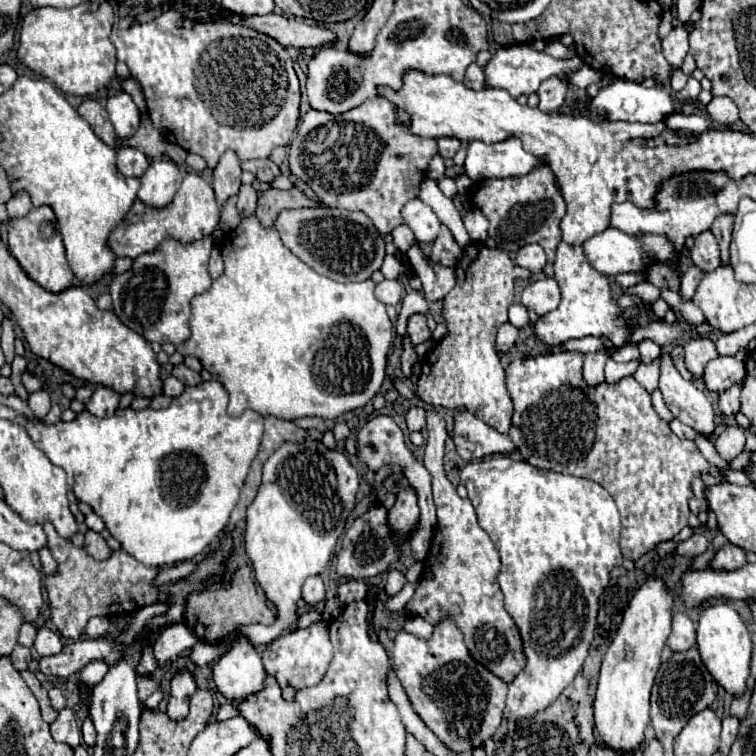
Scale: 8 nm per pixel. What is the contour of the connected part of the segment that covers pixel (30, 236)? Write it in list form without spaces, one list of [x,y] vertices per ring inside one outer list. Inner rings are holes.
[[[49,206],[33,208],[25,218],[9,220],[7,234],[9,234],[11,256],[15,256],[15,260],[21,264],[21,268],[27,272],[31,280],[35,280],[39,286],[43,286],[49,292],[63,292],[71,286],[73,272],[67,264],[65,246],[57,230],[57,220]]]

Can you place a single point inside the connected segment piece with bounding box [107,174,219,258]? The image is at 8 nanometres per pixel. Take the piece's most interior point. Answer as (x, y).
(193, 214)

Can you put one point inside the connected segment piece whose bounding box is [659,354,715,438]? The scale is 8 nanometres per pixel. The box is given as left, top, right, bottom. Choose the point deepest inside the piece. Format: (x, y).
(687, 403)

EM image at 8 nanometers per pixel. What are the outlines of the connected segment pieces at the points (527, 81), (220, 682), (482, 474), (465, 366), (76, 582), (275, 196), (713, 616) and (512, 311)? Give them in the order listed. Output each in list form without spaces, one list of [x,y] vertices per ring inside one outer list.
[[[517,44],[517,46],[507,46],[507,48],[499,48],[495,52],[495,56],[487,62],[485,66],[485,76],[491,88],[501,88],[507,90],[513,98],[525,94],[533,94],[539,90],[541,82],[545,82],[551,76],[557,76],[563,82],[569,82],[571,76],[583,68],[583,60],[579,56],[571,56],[571,58],[553,58],[549,54],[537,52],[527,44]]]
[[[239,638],[213,668],[217,690],[231,702],[241,702],[265,688],[265,668],[255,648]]]
[[[511,456],[469,462],[461,470],[461,484],[469,492],[479,526],[489,534],[499,552],[501,570],[497,584],[505,596],[505,610],[515,620],[523,638],[527,666],[509,684],[505,708],[509,720],[523,722],[547,710],[573,682],[587,658],[597,626],[599,596],[609,584],[609,572],[613,566],[621,566],[623,560],[619,552],[619,510],[611,494],[597,482],[541,470]]]
[[[471,242],[459,262],[455,264],[457,284],[443,300],[443,318],[447,324],[447,334],[443,340],[421,358],[421,376],[417,380],[417,396],[427,404],[443,406],[449,410],[467,410],[475,414],[479,420],[487,422],[491,428],[507,434],[511,428],[513,402],[505,388],[505,370],[499,362],[499,354],[495,348],[495,336],[501,324],[507,322],[507,308],[513,304],[515,296],[515,280],[517,280],[517,264],[509,258],[509,254],[489,248],[481,242]]]
[[[45,522],[43,530],[47,534],[47,548],[59,566],[55,574],[45,576],[51,622],[65,640],[79,640],[87,620],[93,616],[129,616],[143,606],[157,602],[157,586],[153,586],[157,576],[155,568],[146,568],[123,550],[113,552],[107,560],[95,560],[85,554],[83,548],[77,548],[67,538],[61,538],[51,522]]]
[[[269,188],[265,192],[259,194],[257,200],[257,220],[261,222],[261,226],[265,228],[273,228],[277,216],[283,210],[295,210],[295,208],[317,208],[321,206],[321,202],[305,196],[301,190],[291,188],[291,190],[275,190]]]
[[[711,604],[707,606],[697,624],[697,650],[701,654],[703,664],[709,674],[731,694],[739,696],[745,692],[745,682],[749,676],[749,660],[751,660],[751,636],[743,618],[727,604]]]
[[[513,304],[509,308],[509,322],[515,326],[515,328],[527,328],[531,324],[529,320],[529,312],[523,304]]]

